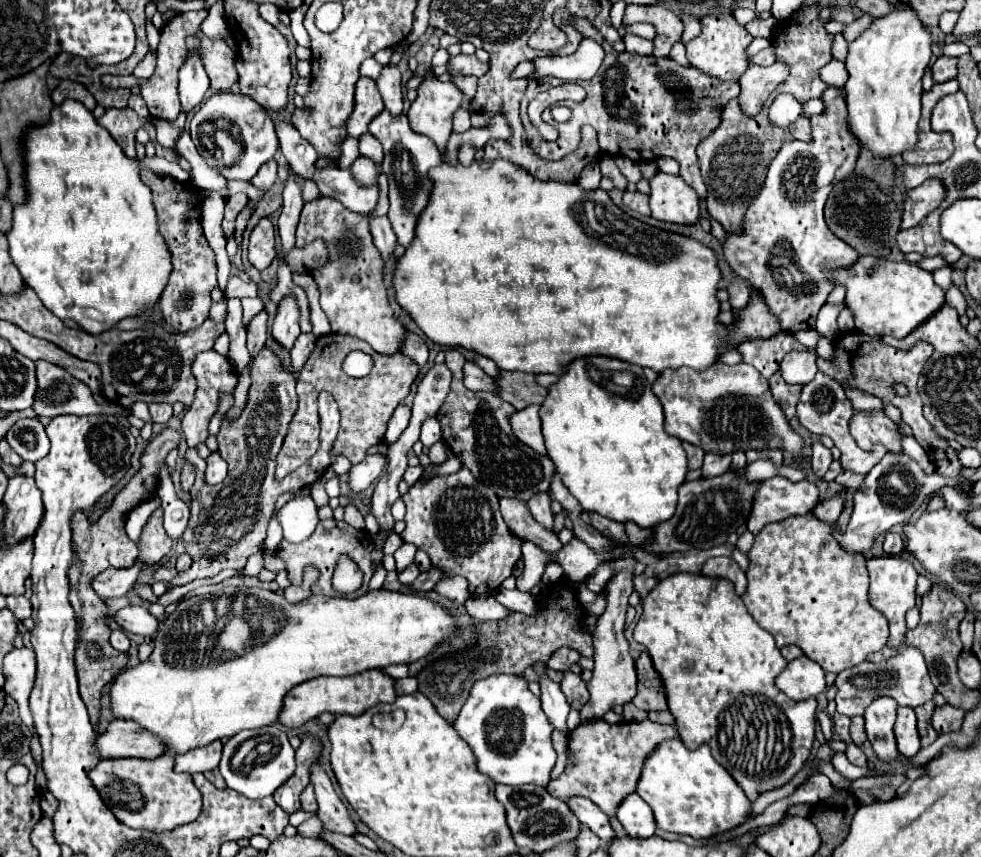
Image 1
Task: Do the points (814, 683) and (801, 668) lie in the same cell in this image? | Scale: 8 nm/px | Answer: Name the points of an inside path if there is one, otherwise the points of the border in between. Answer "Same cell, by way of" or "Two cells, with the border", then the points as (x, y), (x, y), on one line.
Same cell, by way of (807, 674)

